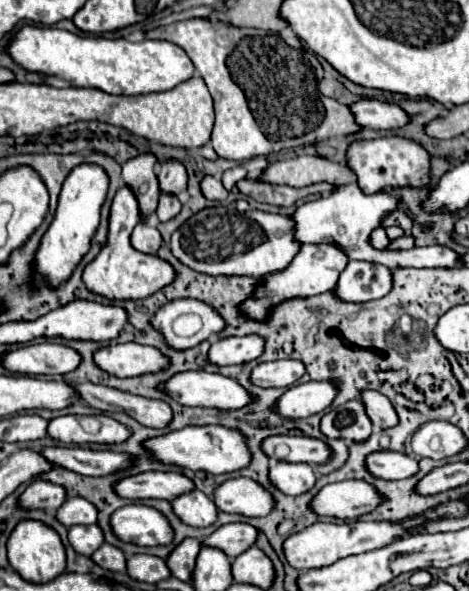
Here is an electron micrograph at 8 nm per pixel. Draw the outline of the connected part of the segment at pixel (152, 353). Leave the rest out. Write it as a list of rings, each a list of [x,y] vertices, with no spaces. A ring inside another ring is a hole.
[[[139,343],[107,345],[93,353],[93,361],[99,369],[115,377],[137,377],[143,373],[155,373],[169,365],[169,359],[153,347]]]

